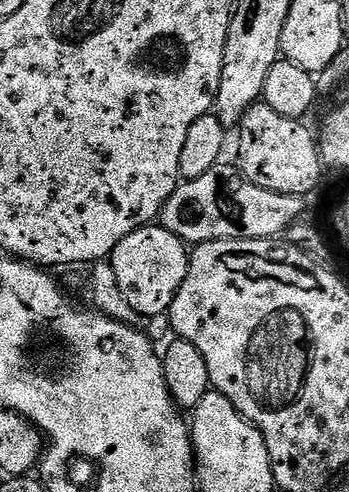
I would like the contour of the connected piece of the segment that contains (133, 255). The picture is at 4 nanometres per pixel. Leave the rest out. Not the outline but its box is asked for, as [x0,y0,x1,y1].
[109,223,189,319]

